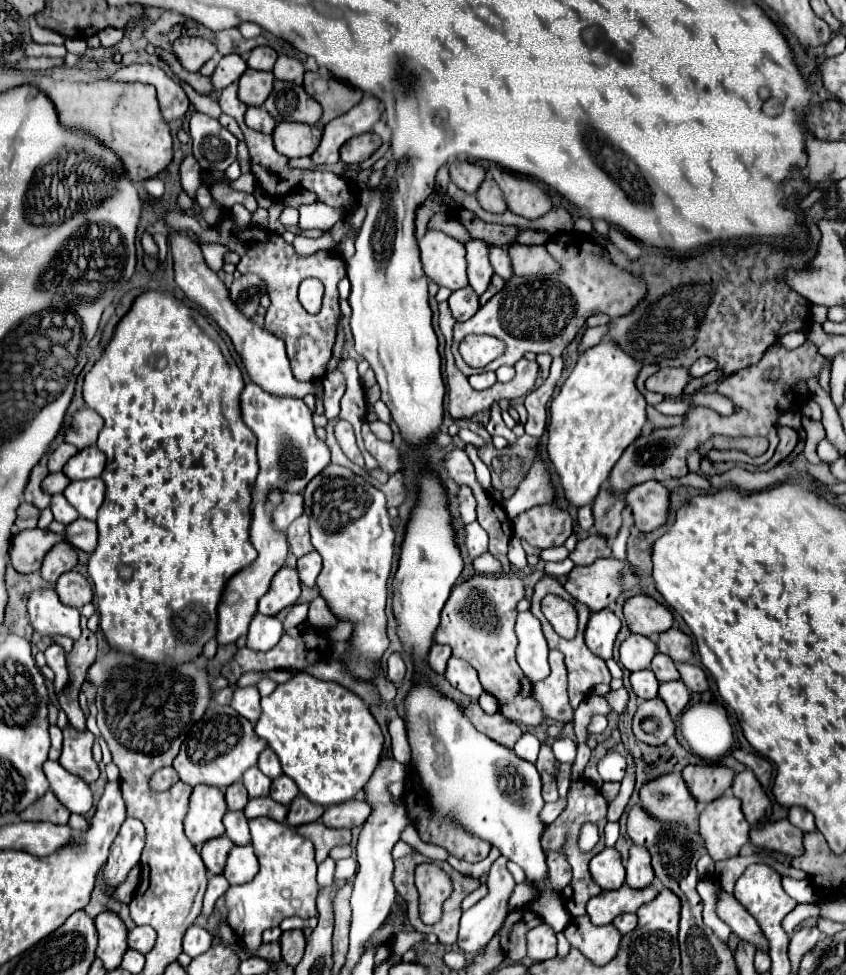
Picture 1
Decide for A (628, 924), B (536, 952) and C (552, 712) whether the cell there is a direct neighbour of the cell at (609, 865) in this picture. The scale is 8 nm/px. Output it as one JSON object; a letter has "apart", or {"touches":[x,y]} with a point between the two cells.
{"A":"apart","B":"apart","C":"apart"}

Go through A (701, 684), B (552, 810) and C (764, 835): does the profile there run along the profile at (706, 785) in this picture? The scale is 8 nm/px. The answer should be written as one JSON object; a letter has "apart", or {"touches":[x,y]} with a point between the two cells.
{"A":"apart","B":"apart","C":"apart"}

